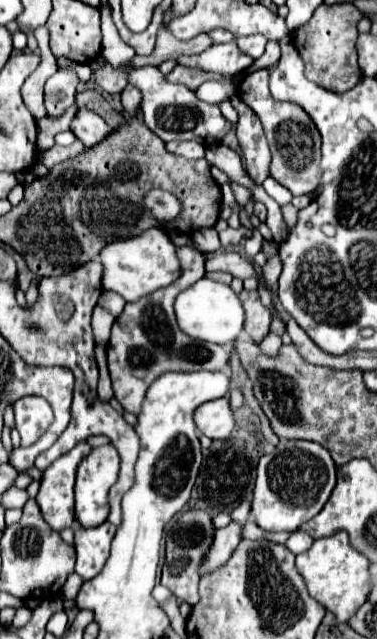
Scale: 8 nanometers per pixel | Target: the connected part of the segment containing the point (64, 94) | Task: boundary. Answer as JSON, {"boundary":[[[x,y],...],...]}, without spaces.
{"boundary":[[[50,77],[44,87],[44,103],[50,117],[62,115],[72,103],[76,95],[78,77]]]}

